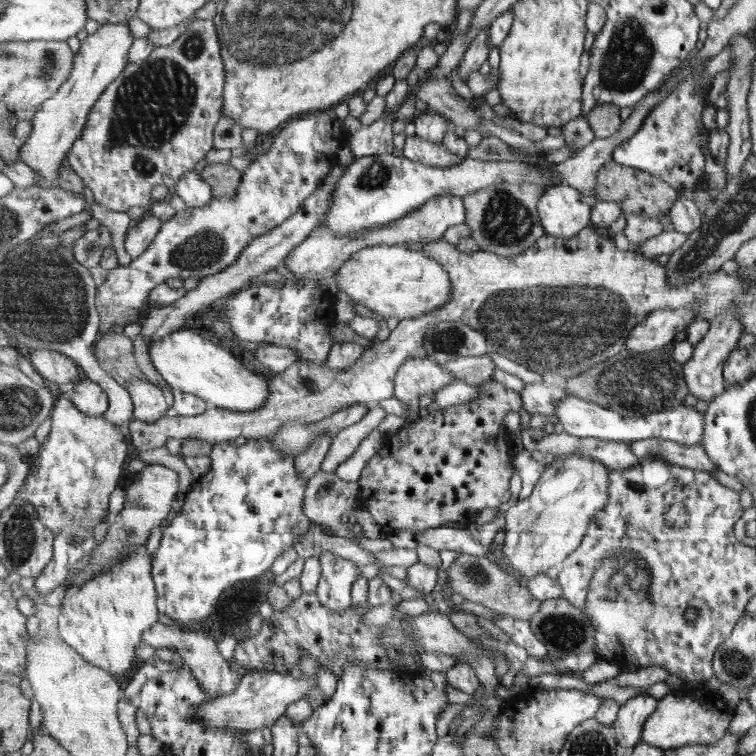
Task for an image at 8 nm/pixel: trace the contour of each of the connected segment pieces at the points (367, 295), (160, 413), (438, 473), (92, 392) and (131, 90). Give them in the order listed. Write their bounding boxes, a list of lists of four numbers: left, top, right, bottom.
[[334,245,453,321],[127,377,172,423],[358,379,524,532],[71,377,110,417],[67,19,227,212]]

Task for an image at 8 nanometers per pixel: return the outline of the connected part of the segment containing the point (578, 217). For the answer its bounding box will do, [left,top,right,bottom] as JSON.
[538,185,593,238]

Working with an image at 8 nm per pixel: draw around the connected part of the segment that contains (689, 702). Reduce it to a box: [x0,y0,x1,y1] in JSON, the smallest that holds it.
[642,692,733,751]

